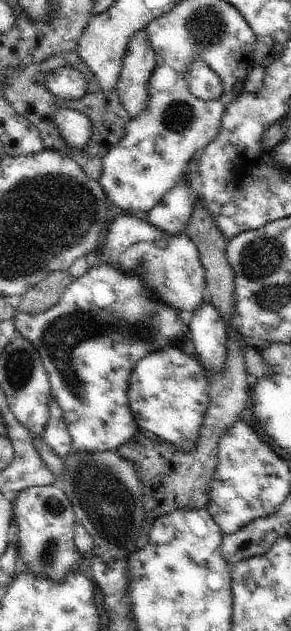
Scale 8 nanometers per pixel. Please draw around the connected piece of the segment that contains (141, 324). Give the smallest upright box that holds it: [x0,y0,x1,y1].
[17,263,189,452]

